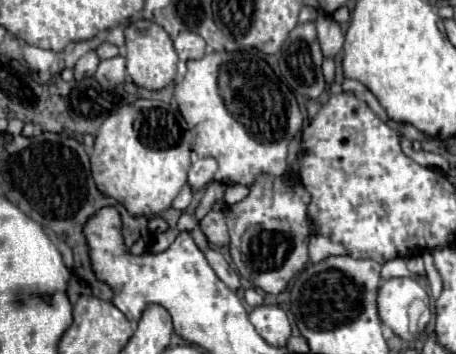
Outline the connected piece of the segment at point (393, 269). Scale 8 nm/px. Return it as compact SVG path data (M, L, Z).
M389 260L389 262L383 264L381 276L387 280L387 278L395 278L395 276L411 276L411 274L409 274L409 270L405 268L403 260Z

